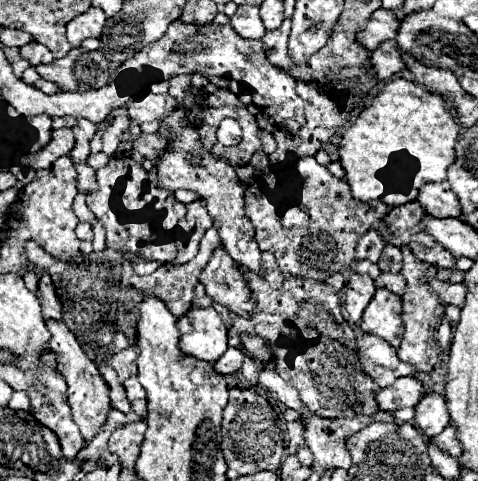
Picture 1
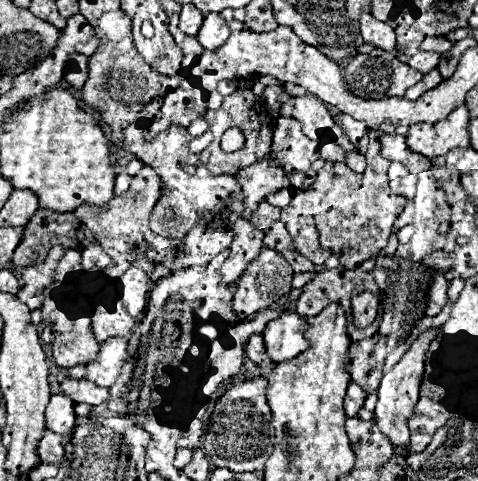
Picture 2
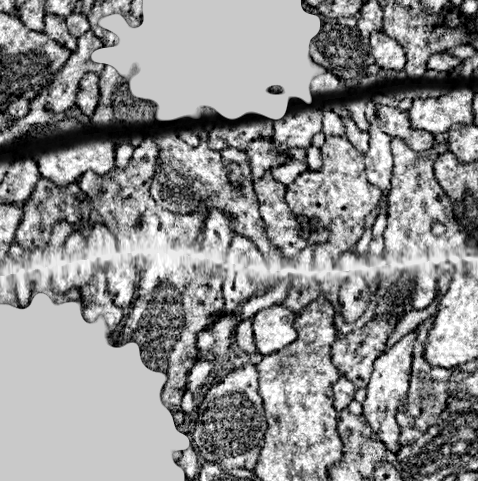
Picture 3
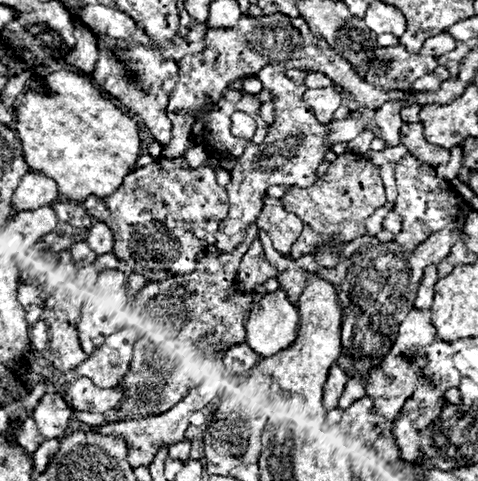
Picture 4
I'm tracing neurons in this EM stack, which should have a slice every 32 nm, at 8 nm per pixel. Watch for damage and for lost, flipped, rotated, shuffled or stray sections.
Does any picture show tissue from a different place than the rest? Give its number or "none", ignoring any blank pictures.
none

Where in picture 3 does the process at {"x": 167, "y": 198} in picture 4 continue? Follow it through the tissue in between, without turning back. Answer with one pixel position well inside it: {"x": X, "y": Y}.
{"x": 126, "y": 201}

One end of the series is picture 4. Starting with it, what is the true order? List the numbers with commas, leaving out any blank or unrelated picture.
4, 1, 2, 3

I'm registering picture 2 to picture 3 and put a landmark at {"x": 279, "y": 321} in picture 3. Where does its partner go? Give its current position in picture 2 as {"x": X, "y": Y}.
{"x": 289, "y": 332}

